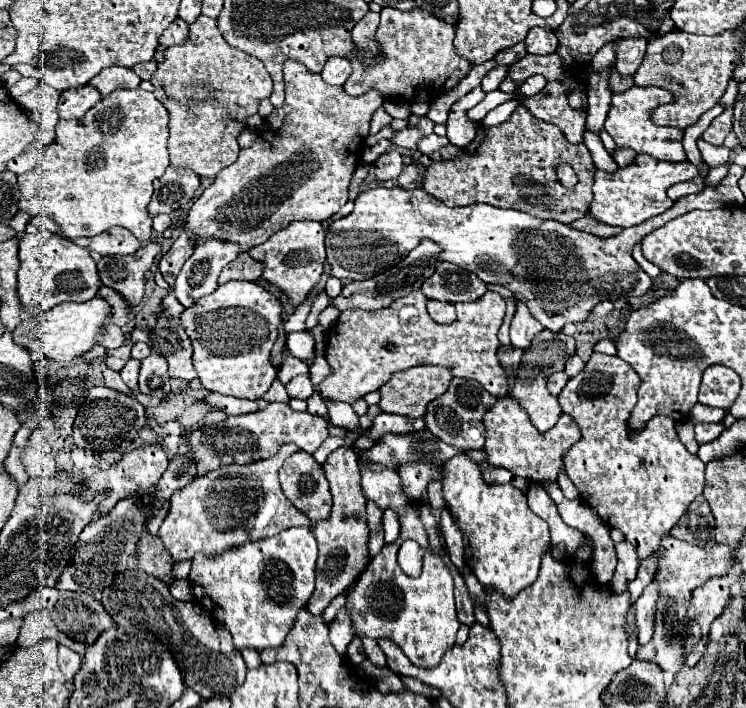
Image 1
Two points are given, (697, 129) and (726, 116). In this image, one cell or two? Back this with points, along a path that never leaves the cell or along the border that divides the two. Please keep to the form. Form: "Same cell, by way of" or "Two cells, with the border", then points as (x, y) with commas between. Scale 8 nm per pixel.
Two cells, with the border (702, 137), (702, 134), (712, 123), (712, 120), (717, 118), (723, 112), (723, 109)

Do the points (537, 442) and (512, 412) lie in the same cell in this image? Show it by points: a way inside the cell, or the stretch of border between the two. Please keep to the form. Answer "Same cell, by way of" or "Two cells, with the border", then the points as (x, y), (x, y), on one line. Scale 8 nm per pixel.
Same cell, by way of (519, 423)

